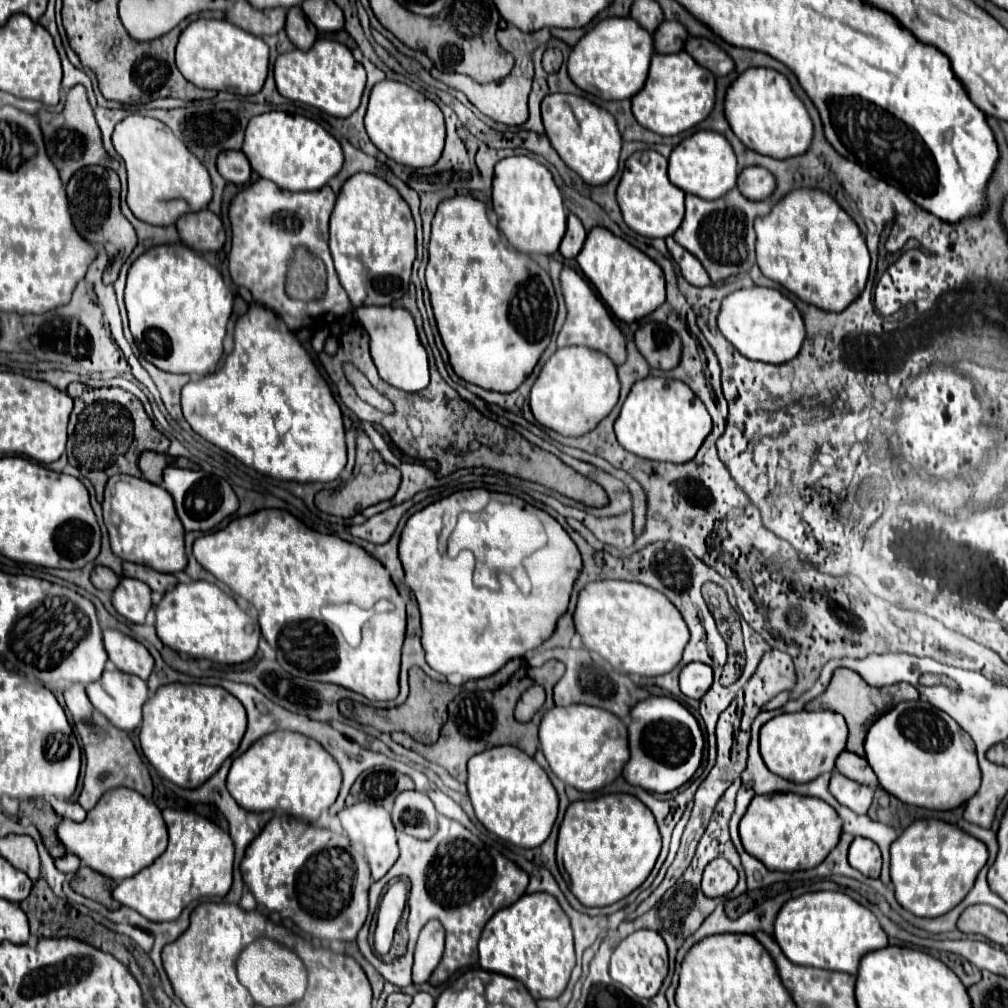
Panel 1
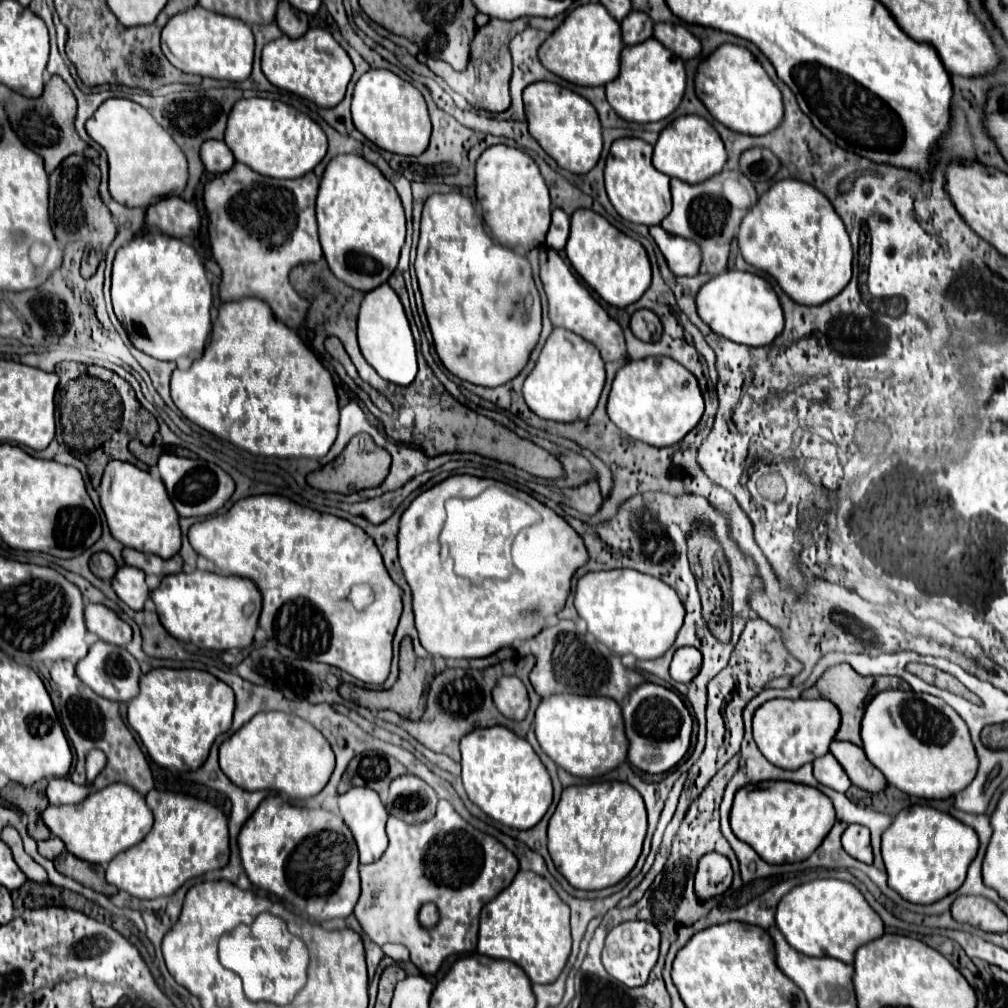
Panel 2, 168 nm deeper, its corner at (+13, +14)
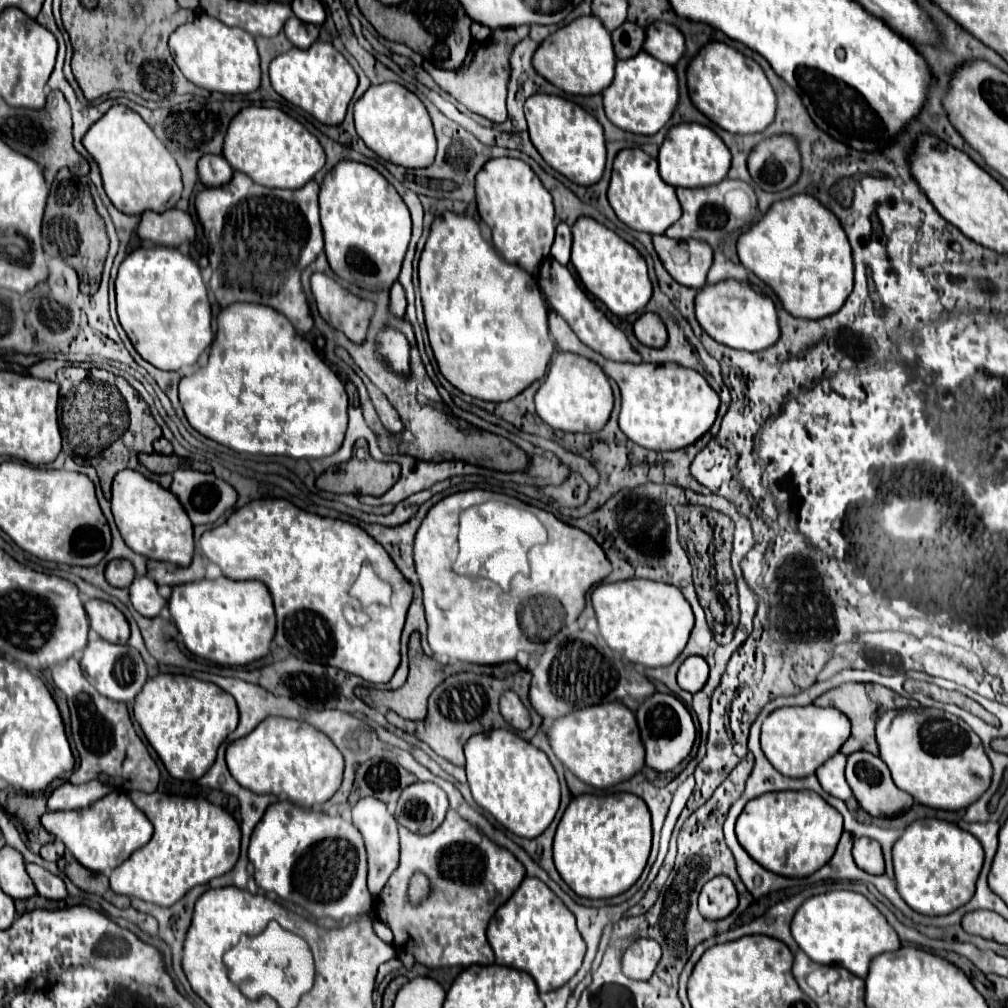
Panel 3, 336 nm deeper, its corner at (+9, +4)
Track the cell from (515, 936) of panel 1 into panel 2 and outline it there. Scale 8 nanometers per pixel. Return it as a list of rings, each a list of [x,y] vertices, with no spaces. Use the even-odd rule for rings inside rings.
[[[518,871],[510,887],[484,905],[476,951],[494,959],[508,959],[522,967],[532,983],[552,983],[558,979],[570,955],[570,909],[552,885],[532,873]]]

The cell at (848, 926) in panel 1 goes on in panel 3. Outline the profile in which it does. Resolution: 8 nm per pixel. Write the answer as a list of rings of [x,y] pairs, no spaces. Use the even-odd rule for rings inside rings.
[[[830,891],[804,901],[792,919],[792,935],[812,961],[844,967],[862,979],[876,955],[900,949],[900,939],[886,917],[854,891]]]

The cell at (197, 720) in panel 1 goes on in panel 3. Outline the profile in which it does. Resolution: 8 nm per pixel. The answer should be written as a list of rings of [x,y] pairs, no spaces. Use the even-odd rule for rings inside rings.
[[[160,673],[150,677],[136,697],[134,717],[172,777],[200,779],[212,767],[220,743],[236,729],[238,707],[232,695],[214,683]]]

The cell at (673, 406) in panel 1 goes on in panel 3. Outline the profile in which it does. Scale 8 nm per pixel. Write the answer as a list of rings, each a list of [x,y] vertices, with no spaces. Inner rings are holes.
[[[588,349],[588,359],[596,361],[608,377],[612,377],[622,393],[620,429],[640,447],[654,451],[674,451],[692,445],[716,421],[720,397],[708,381],[694,369],[678,363],[618,363]]]

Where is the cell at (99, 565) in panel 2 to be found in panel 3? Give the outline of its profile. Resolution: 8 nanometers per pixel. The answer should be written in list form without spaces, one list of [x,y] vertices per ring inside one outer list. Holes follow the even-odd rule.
[[[114,559],[106,567],[106,581],[114,587],[130,587],[134,581],[134,565],[128,559]]]

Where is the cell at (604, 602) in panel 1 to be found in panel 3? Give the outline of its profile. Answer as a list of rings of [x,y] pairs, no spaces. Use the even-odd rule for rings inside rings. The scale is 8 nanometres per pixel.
[[[648,579],[602,583],[592,591],[592,605],[606,645],[622,653],[630,663],[642,663],[644,667],[672,665],[684,651],[694,627],[690,603],[678,587],[668,583]]]

